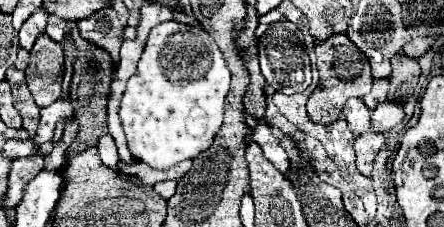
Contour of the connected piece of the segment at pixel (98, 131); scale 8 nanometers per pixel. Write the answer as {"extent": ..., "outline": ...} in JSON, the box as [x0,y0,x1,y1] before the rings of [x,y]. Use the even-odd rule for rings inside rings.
{"extent":[67,27,113,163],"outline":[[[77,27],[71,29],[71,37],[75,47],[79,49],[79,57],[75,61],[75,71],[73,71],[73,81],[71,81],[71,103],[73,103],[73,117],[79,123],[79,131],[67,151],[67,163],[73,155],[85,151],[87,147],[95,147],[99,137],[103,133],[107,133],[107,97],[111,91],[111,71],[113,71],[113,61],[109,57],[107,51],[103,51],[101,47],[85,41],[79,33]]]}

